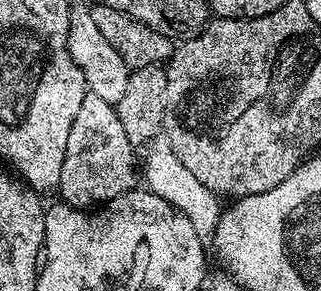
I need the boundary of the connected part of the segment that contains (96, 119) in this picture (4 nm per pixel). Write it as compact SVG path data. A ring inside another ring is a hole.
M86 93L67 135L67 152L57 181L60 201L78 208L97 208L115 196L126 194L139 182L139 158L133 155L130 131L119 124L116 105Z

